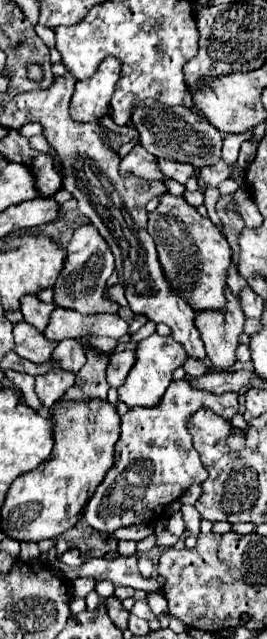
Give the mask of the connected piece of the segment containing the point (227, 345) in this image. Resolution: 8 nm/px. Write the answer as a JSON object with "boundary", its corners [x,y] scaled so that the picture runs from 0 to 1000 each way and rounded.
{"boundary":[[[846,454],[854,473],[839,485],[757,485],[734,491],[734,513],[749,516],[772,554],[801,576],[869,576],[884,567],[891,526],[914,520],[914,488],[884,463]]]}

